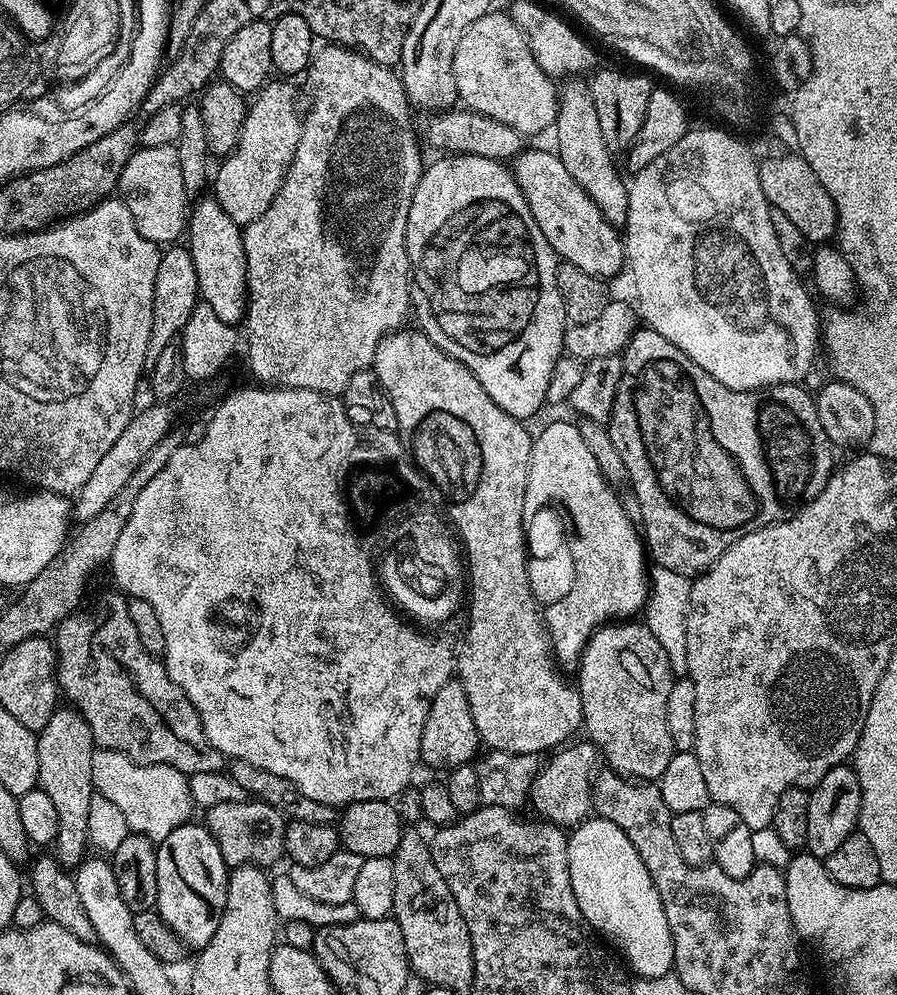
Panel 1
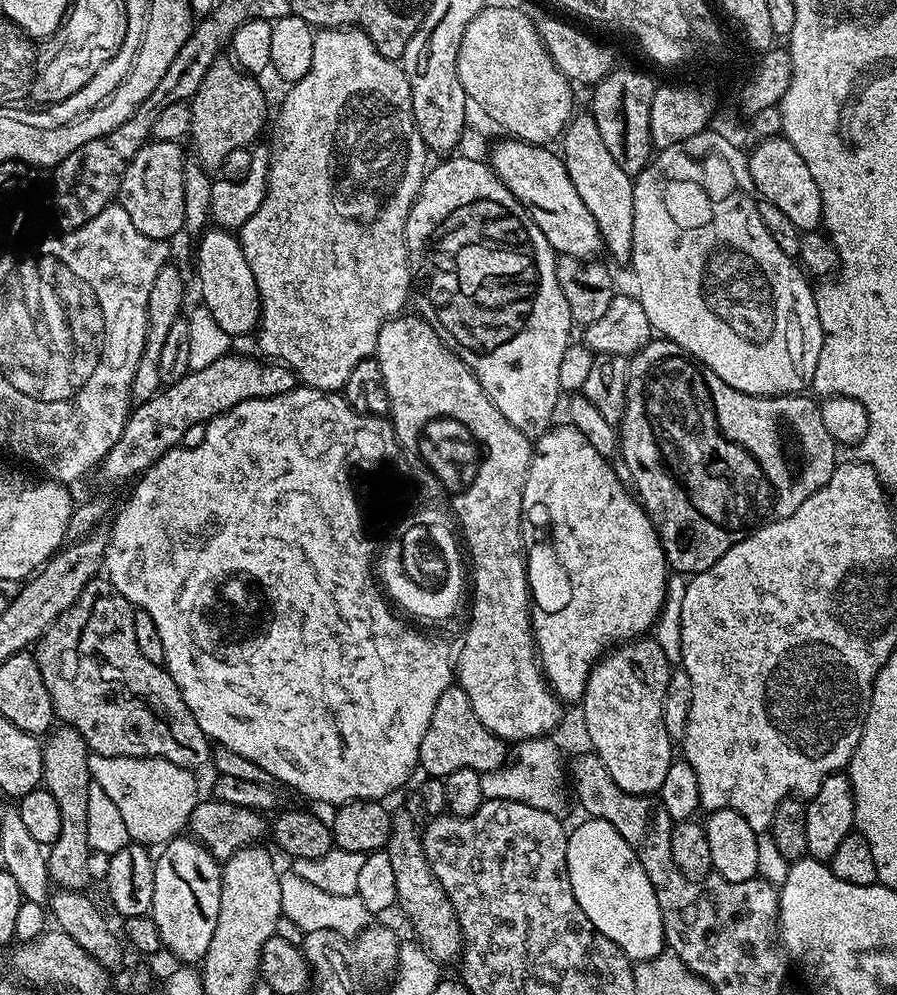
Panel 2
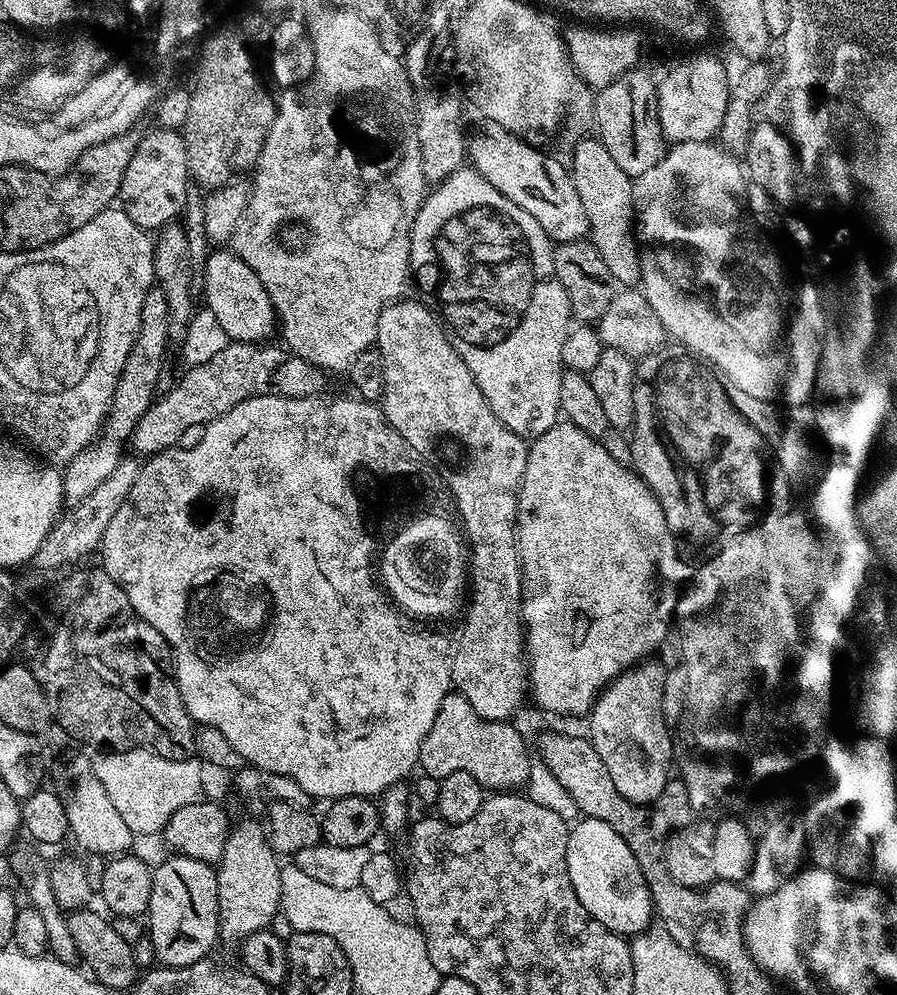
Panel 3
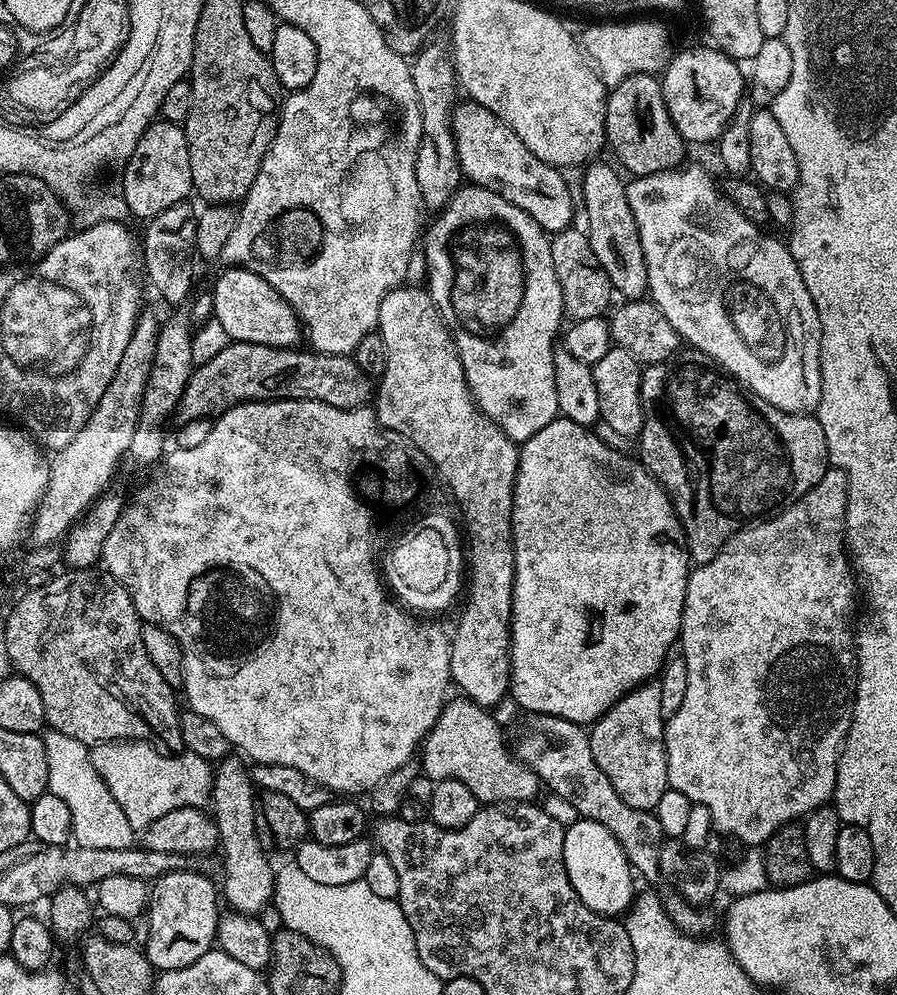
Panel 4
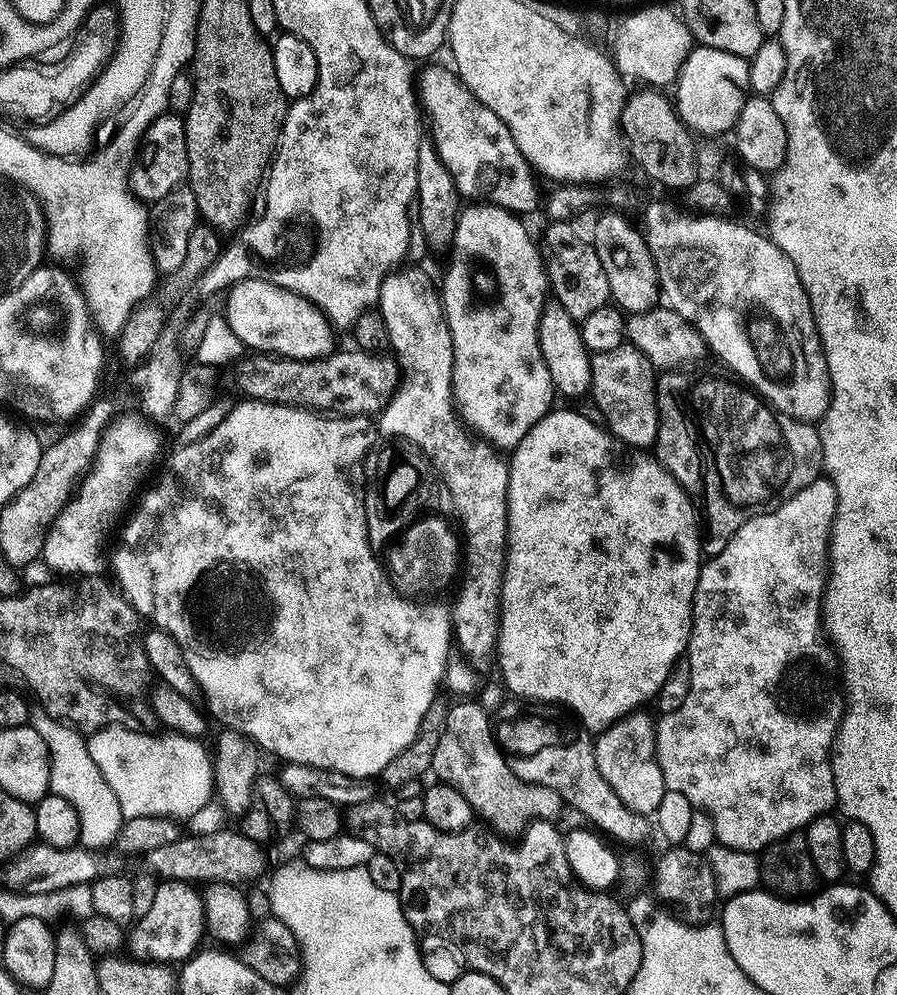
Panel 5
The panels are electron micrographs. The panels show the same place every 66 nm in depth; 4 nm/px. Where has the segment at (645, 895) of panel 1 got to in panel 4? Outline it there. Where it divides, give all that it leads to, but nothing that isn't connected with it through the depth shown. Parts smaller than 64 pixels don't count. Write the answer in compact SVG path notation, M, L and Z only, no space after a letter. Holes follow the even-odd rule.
M578 819L565 827L562 842L562 858L566 862L566 874L582 902L603 916L619 917L632 907L638 887L632 881L634 869L628 863L624 847L602 826L602 822Z

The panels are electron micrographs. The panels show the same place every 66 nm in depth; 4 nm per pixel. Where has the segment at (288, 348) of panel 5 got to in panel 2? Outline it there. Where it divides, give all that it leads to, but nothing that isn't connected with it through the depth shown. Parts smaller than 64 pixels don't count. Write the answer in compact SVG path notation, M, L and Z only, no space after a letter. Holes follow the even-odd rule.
M212 226L199 237L197 244L200 245L196 248L196 276L200 279L203 307L214 314L214 322L218 322L230 337L255 333L260 322L260 295L239 239L231 231Z

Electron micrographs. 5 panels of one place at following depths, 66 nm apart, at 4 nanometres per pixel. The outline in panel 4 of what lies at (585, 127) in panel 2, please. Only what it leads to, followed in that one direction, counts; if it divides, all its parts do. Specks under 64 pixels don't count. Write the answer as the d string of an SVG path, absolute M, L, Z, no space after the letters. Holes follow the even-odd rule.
M592 162L584 176L584 212L588 215L588 241L594 250L594 258L606 270L613 289L624 295L625 301L641 299L648 292L646 258L642 254L642 242L630 202L626 198L626 180L608 164Z

